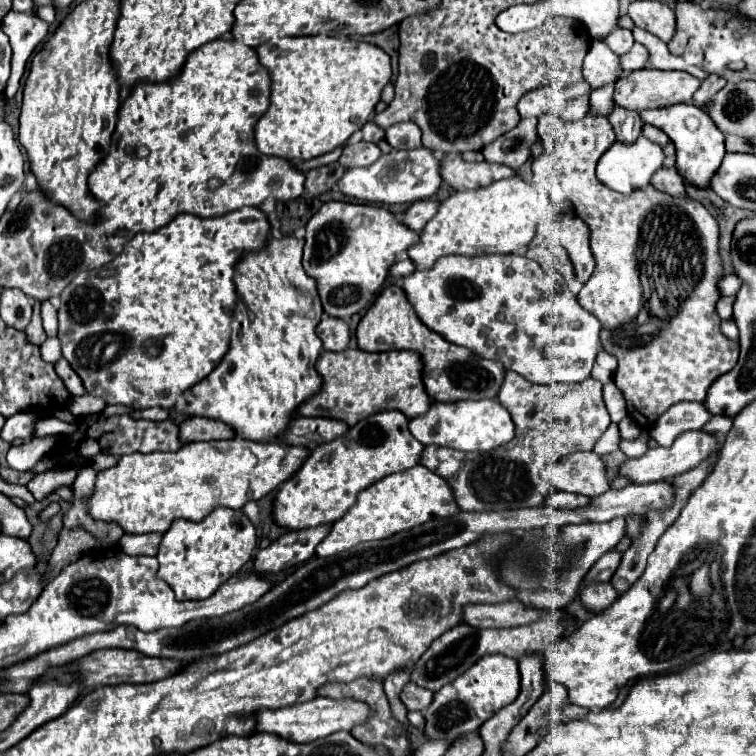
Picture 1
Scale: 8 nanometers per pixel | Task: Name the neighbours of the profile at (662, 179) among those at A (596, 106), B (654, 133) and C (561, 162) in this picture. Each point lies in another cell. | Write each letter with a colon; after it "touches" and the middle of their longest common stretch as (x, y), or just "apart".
A: apart
B: apart
C: touches (666, 193)

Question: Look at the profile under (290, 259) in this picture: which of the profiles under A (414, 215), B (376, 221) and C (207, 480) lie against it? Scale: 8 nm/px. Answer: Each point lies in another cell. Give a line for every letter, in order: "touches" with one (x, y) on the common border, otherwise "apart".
A: apart
B: touches (312, 276)
C: touches (255, 440)

